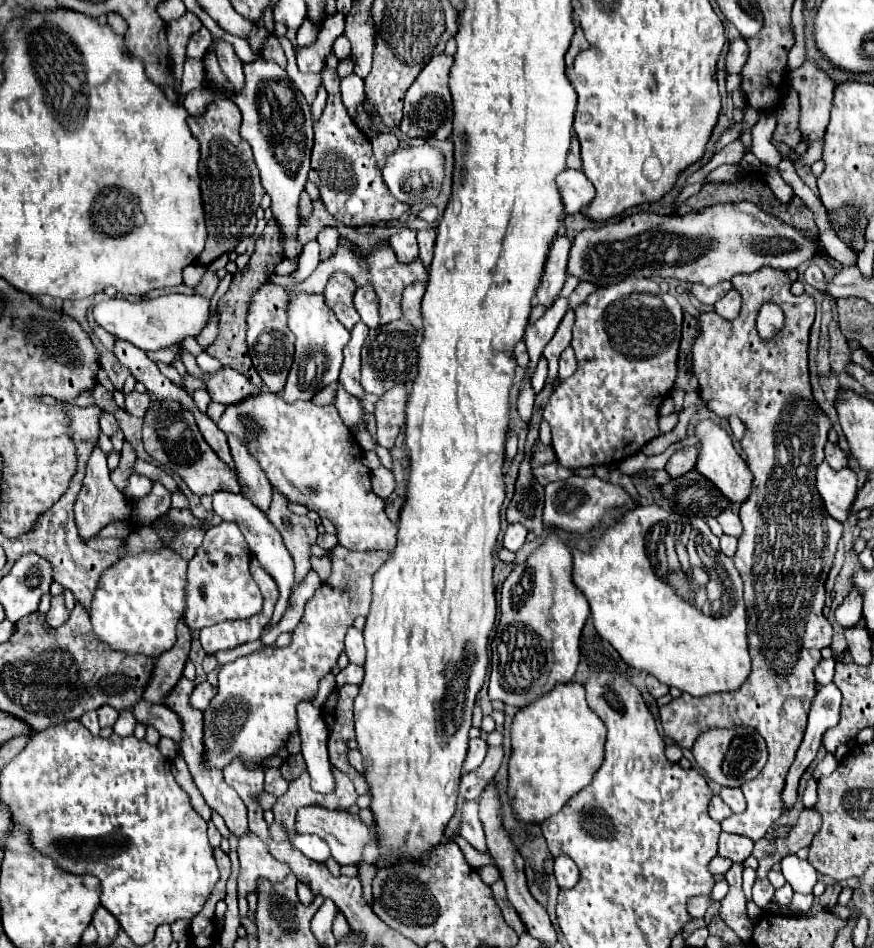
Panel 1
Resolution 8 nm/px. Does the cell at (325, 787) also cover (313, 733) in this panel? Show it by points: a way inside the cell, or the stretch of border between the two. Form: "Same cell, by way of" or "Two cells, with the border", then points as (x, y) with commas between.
Same cell, by way of (315, 760)

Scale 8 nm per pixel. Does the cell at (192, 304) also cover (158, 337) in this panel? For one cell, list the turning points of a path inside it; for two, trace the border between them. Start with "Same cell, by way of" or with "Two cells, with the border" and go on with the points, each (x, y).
Same cell, by way of (171, 323)

